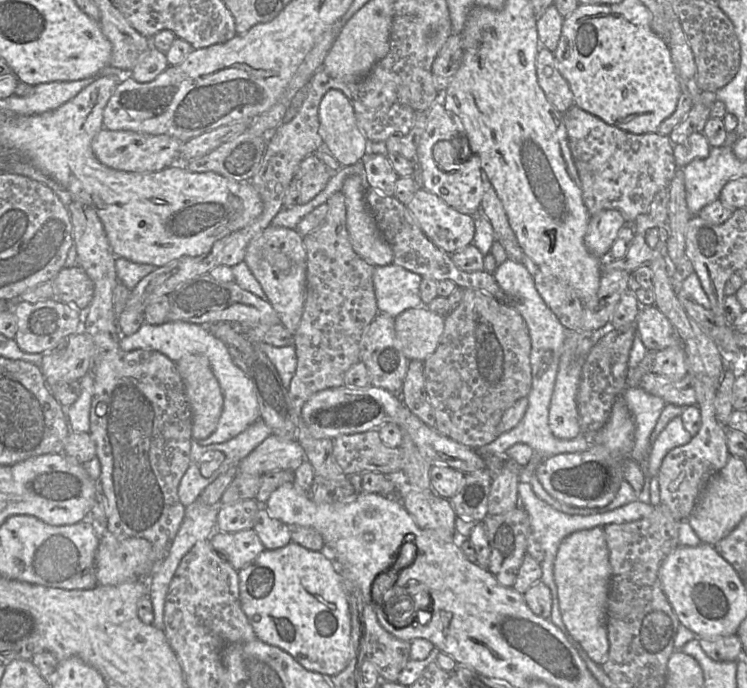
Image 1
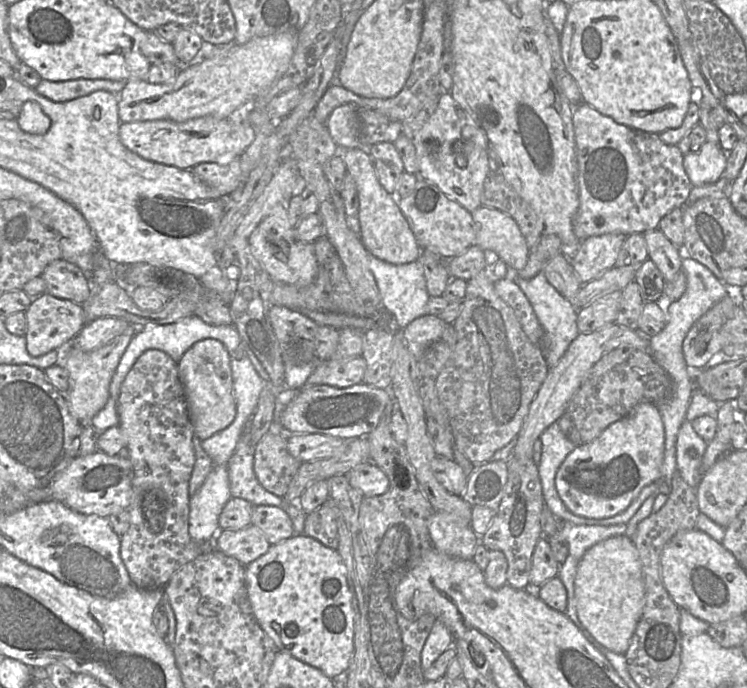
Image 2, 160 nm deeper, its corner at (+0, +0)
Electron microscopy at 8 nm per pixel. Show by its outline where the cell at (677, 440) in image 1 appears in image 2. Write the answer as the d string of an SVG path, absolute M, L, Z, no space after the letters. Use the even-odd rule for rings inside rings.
M684 421L676 440L676 465L681 477L692 488L696 488L702 478L700 466L707 444L693 429L691 422Z

